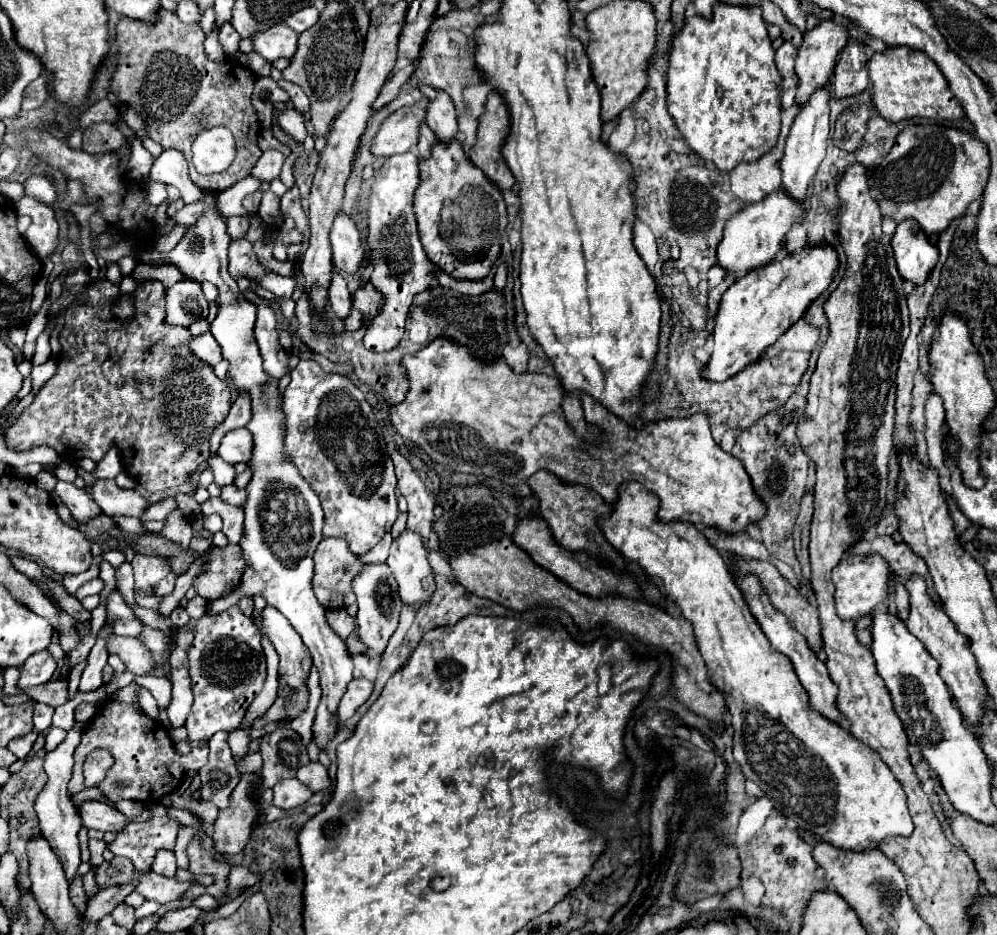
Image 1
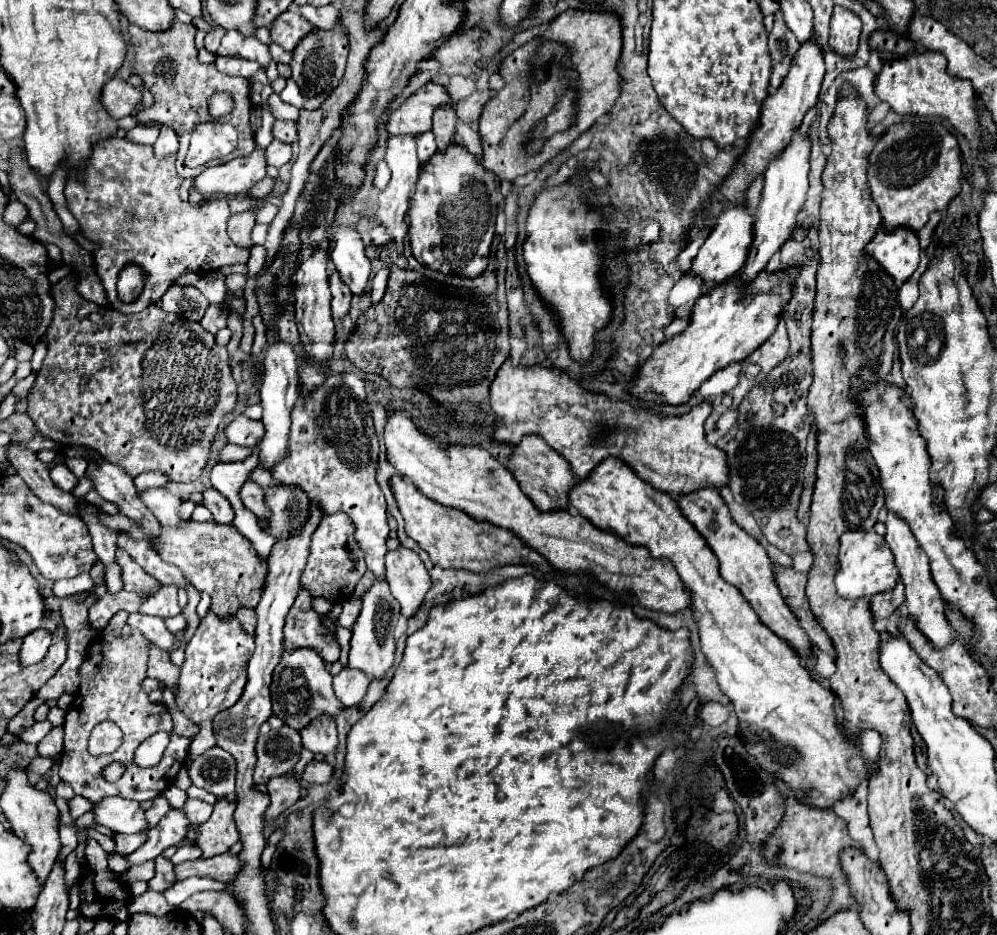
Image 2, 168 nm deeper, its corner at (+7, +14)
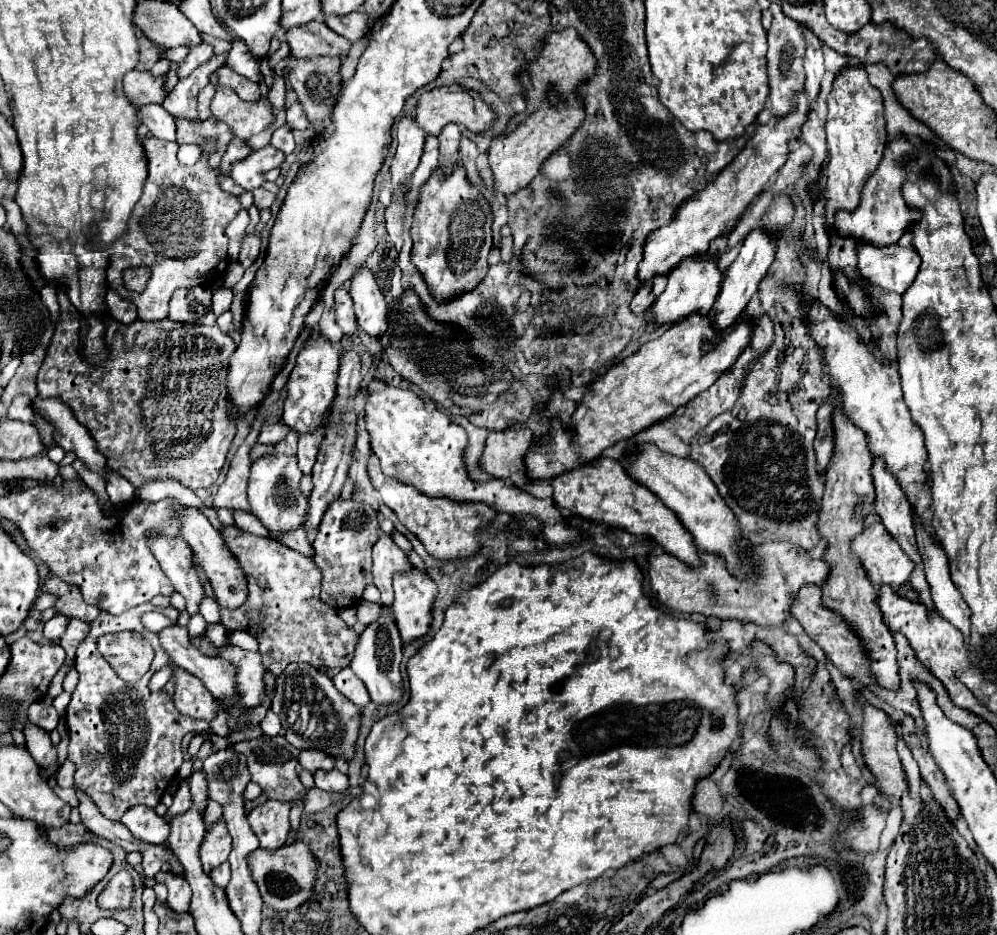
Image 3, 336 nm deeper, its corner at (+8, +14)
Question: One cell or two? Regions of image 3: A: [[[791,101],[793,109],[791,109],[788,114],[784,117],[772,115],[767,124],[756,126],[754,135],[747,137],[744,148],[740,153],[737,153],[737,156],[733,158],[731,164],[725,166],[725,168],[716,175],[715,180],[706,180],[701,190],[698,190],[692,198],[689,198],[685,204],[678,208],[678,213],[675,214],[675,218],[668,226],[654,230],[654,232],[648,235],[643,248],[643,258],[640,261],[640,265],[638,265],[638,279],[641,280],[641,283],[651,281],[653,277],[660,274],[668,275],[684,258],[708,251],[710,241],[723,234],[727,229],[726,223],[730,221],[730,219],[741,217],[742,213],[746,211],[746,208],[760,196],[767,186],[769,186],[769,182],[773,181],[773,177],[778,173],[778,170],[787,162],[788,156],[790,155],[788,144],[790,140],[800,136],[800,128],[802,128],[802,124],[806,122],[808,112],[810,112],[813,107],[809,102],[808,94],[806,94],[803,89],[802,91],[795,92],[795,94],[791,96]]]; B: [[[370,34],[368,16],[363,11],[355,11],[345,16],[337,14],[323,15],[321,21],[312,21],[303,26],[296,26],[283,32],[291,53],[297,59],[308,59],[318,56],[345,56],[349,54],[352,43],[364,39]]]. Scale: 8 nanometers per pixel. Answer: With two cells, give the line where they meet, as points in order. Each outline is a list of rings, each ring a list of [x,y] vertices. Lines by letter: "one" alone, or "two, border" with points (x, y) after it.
A: one
B: two, border (321, 20), (336, 32), (351, 43)

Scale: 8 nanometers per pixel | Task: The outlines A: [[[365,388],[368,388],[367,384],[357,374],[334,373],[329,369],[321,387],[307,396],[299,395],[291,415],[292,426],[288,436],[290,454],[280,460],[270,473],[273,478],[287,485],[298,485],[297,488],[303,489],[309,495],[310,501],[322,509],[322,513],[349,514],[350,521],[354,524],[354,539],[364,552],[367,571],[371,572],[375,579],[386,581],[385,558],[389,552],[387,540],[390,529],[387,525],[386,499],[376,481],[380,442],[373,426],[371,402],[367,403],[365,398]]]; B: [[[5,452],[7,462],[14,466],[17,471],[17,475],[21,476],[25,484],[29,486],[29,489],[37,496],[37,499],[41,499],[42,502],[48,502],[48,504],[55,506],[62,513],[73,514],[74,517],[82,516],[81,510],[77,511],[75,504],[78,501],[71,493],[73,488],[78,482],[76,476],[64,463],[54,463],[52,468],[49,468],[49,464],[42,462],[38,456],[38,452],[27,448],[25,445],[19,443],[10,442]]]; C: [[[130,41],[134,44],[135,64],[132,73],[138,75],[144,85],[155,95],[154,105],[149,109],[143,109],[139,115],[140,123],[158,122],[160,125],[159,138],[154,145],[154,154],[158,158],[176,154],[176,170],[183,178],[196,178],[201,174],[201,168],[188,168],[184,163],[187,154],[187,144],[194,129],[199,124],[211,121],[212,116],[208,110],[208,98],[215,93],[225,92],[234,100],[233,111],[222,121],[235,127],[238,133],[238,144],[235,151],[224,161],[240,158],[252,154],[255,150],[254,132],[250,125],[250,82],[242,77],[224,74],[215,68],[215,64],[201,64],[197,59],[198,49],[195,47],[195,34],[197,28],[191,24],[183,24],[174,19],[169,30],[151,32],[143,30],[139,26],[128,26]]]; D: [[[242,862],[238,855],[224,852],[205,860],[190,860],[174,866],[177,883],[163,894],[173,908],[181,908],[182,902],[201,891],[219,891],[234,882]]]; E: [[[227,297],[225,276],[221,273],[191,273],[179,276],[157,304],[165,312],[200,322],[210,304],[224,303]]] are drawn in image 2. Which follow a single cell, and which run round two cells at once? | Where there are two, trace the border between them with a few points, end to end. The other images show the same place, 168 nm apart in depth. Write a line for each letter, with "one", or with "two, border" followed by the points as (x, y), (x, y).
A: one
B: two, border (50, 468), (50, 480), (59, 488), (69, 493)
C: two, border (160, 125), (166, 124), (174, 131), (178, 140), (178, 152)
D: two, border (178, 881), (189, 876), (206, 876), (223, 881), (226, 884)
E: two, border (175, 284), (193, 285), (210, 303)

